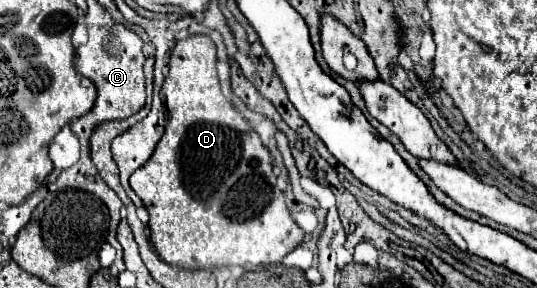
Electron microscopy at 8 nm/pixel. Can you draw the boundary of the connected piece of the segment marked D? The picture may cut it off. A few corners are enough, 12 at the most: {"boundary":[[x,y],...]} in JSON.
{"boundary":[[178,40],[130,176],[158,256],[278,264],[302,240],[270,154]]}

